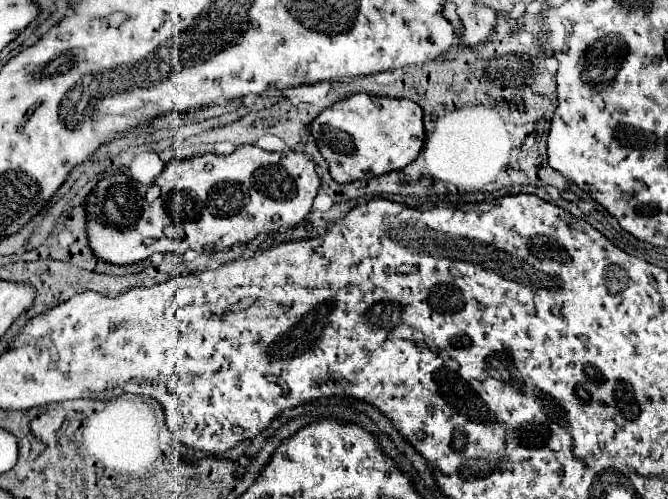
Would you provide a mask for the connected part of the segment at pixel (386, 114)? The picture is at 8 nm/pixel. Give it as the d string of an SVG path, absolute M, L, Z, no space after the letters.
M352 94L318 114L310 122L310 134L328 162L332 178L340 184L348 184L392 170L402 170L420 154L424 146L422 108L404 98Z

